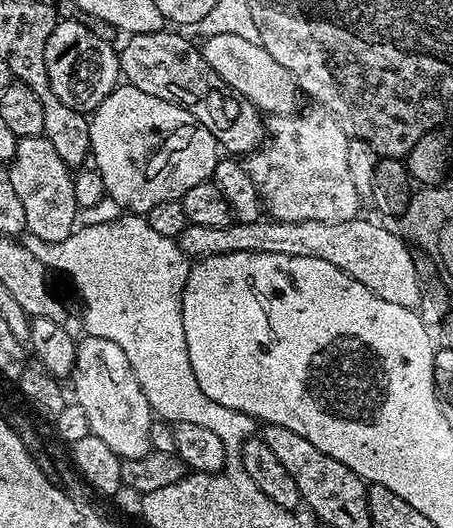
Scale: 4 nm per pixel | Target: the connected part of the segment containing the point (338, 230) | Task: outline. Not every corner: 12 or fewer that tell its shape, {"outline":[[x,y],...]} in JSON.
{"outline":[[260,217],[180,236],[188,257],[320,257],[417,308],[415,252],[370,219]]}

